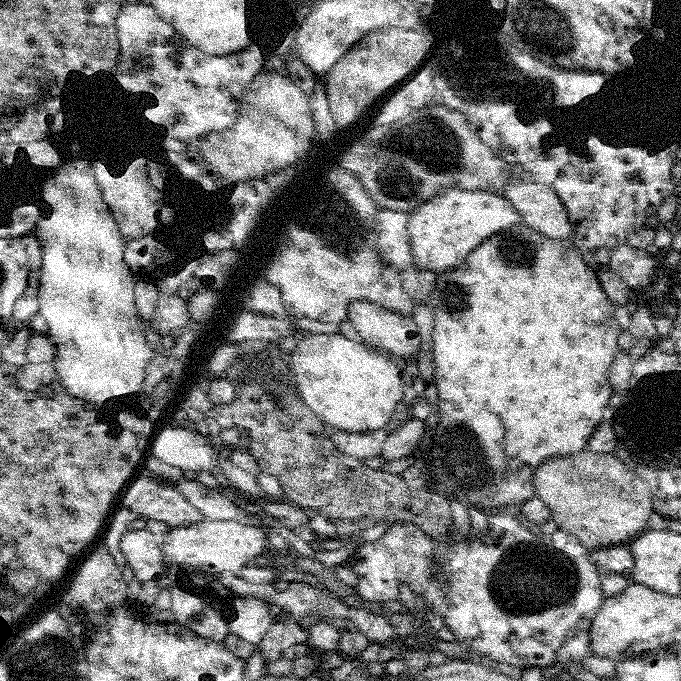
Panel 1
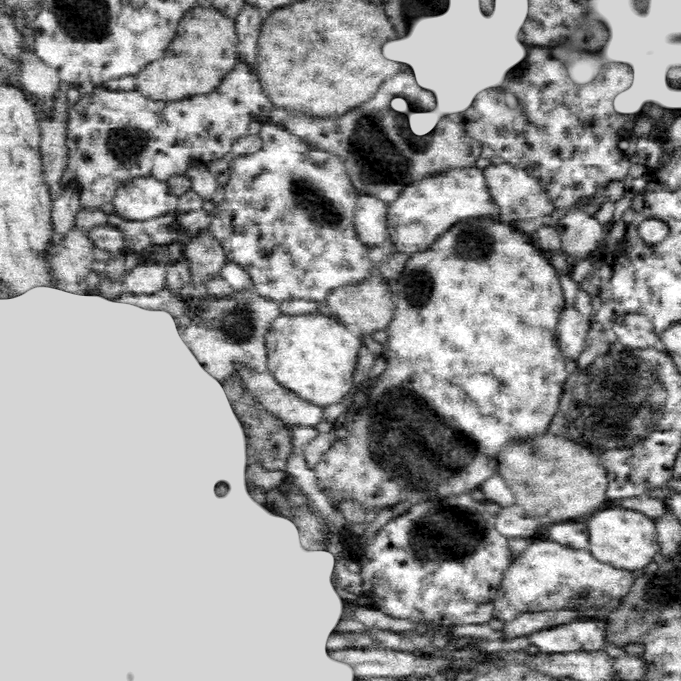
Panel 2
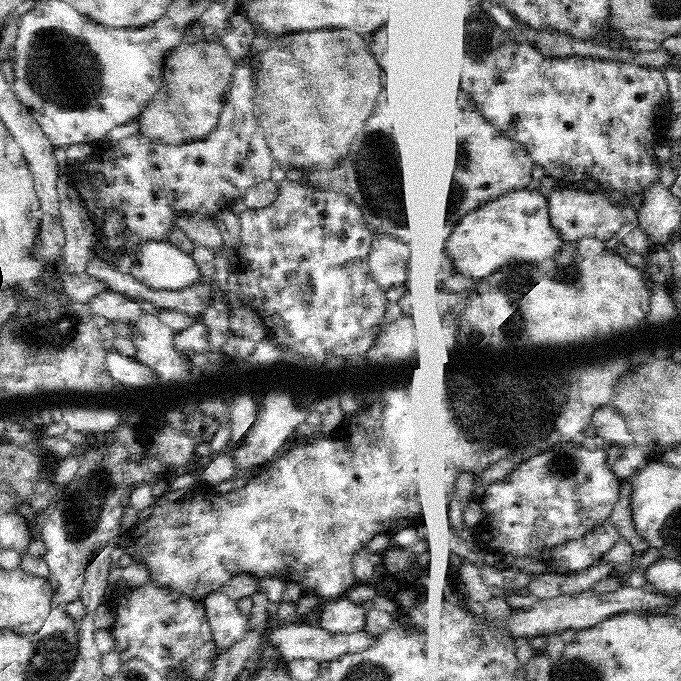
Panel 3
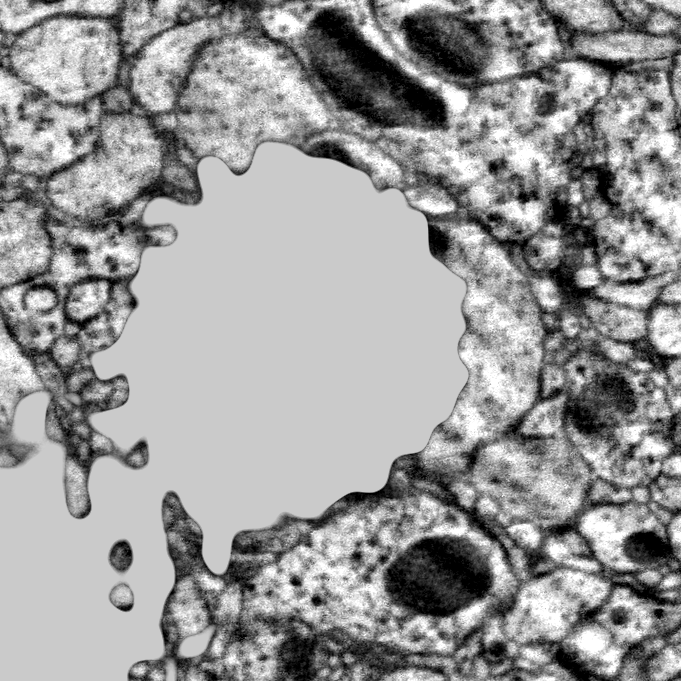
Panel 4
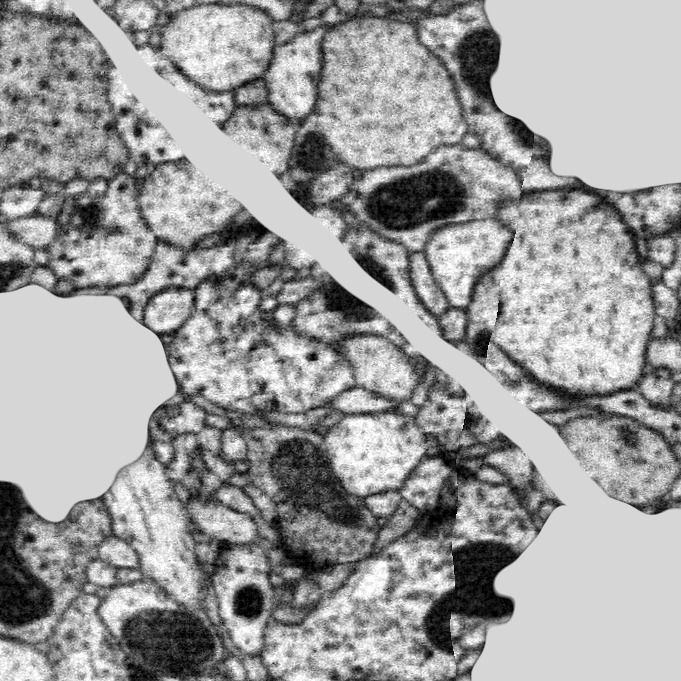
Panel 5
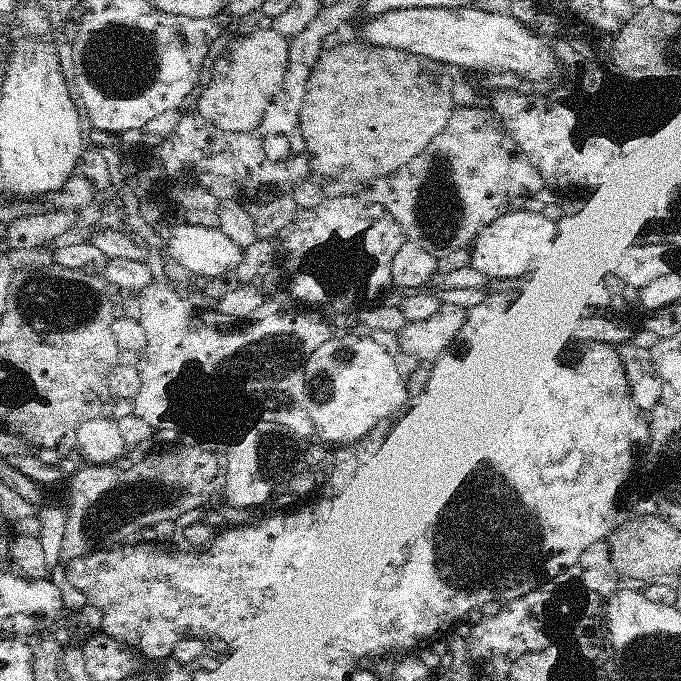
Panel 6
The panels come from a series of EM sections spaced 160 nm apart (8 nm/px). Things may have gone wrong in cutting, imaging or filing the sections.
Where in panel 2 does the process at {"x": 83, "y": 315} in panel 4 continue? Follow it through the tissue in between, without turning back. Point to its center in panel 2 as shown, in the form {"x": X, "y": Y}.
{"x": 140, "y": 199}

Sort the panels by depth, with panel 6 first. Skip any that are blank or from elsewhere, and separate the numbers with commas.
6, 3, 2, 1, 4, 5

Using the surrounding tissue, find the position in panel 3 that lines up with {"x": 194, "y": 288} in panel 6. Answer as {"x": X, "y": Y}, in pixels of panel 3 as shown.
{"x": 166, "y": 310}

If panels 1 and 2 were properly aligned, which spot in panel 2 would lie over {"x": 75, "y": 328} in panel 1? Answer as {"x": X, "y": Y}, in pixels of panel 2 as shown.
{"x": 6, "y": 273}

